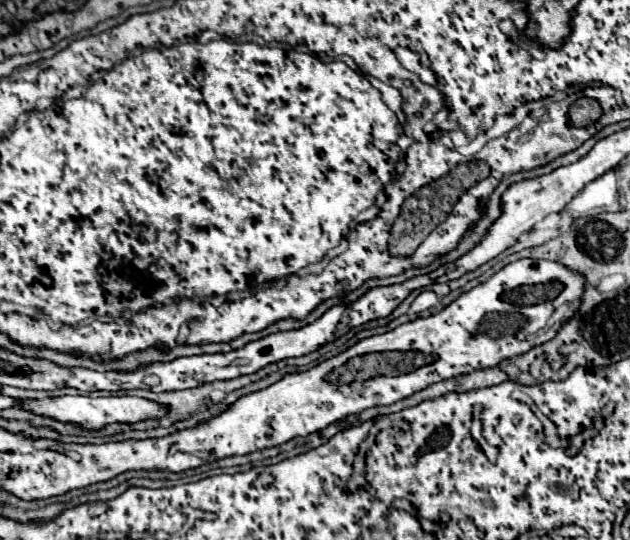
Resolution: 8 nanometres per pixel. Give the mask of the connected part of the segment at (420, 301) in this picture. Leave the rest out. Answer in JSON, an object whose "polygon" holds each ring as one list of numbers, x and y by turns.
{"polygon":[[421,292,415,300,413,300,413,304,411,304,411,310,413,312,423,312,423,310,429,310,431,306,435,306,437,304,437,296,433,294,433,292]]}

